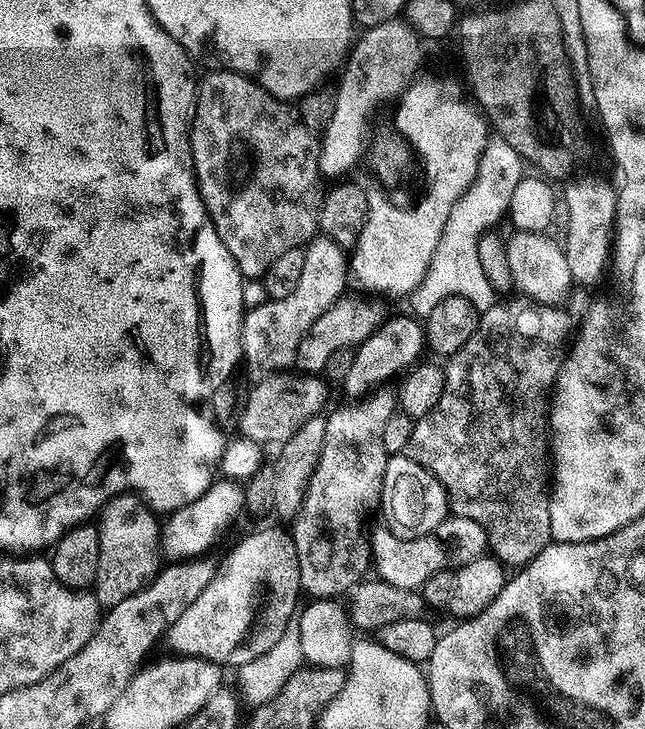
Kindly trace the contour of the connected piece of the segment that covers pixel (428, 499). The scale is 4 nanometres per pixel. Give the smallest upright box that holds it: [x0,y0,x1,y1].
[378,454,450,540]

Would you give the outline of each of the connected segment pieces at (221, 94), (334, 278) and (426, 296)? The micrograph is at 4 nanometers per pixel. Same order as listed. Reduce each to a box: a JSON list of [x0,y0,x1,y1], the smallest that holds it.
[[188,70,322,278],[242,238,349,374],[408,222,496,317]]

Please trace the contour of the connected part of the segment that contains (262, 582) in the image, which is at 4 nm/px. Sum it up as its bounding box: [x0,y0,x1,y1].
[166,528,301,666]

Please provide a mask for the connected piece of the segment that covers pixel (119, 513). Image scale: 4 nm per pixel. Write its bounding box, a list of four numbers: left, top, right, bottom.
[94,492,162,610]

